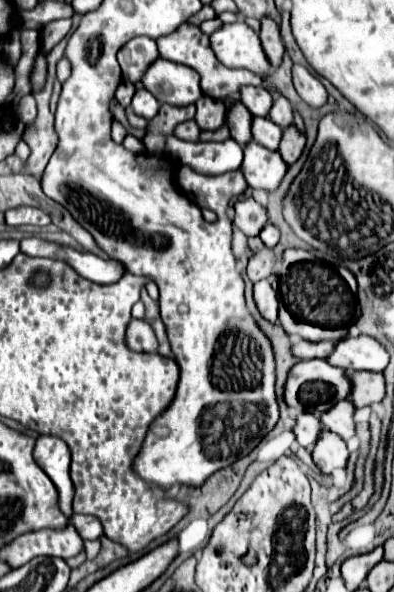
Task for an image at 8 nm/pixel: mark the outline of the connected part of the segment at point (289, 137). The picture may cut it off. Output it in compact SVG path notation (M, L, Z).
M291 125L285 133L283 133L283 139L281 139L281 147L279 147L279 153L283 157L283 161L287 165L293 165L301 153L305 149L305 135L301 135L295 125Z

